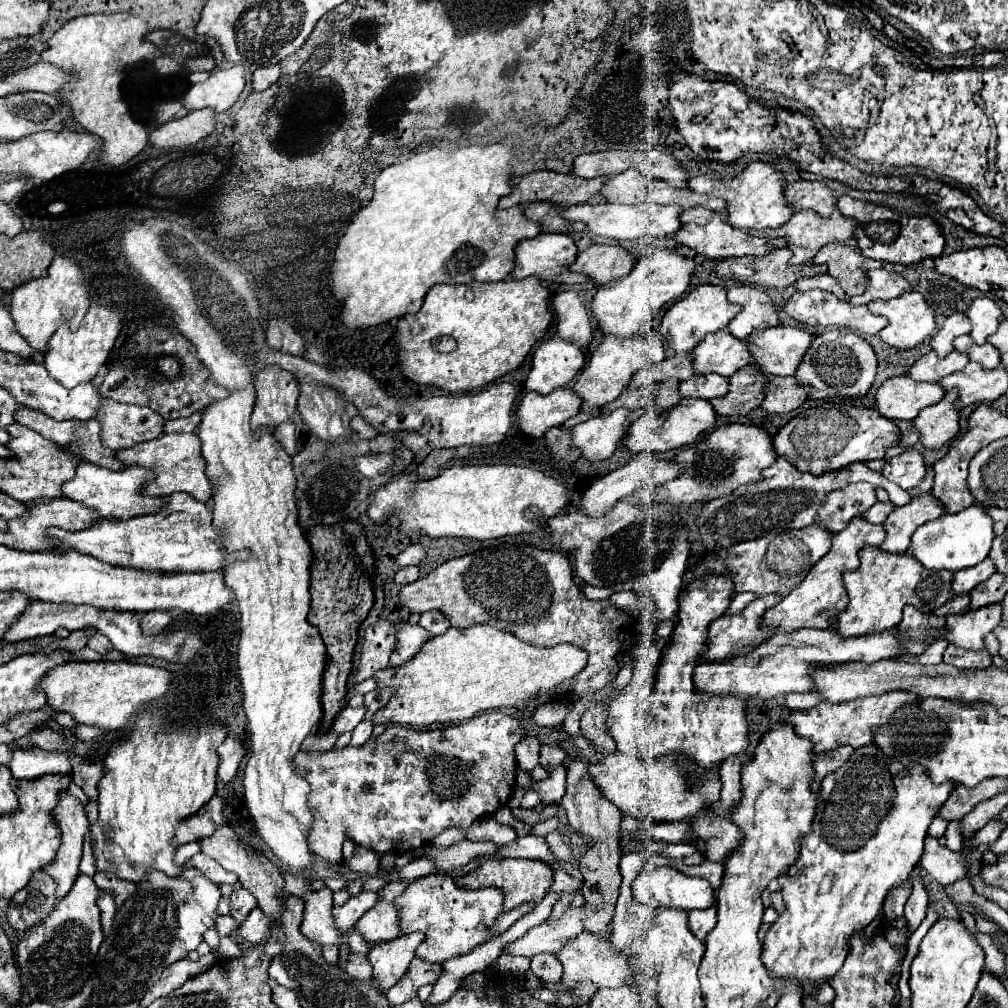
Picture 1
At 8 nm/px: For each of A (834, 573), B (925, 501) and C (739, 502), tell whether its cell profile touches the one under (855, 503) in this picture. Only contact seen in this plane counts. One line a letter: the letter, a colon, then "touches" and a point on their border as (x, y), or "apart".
A: touches (847, 524)
B: apart
C: touches (825, 499)

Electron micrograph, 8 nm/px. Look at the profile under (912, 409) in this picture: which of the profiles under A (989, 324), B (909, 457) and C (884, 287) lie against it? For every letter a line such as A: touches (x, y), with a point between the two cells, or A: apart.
A: apart
B: apart
C: apart

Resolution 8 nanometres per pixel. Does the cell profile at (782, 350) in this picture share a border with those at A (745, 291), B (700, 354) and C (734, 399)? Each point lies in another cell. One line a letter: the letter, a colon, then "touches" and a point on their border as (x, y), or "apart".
A: touches (763, 328)
B: touches (749, 351)
C: touches (761, 369)

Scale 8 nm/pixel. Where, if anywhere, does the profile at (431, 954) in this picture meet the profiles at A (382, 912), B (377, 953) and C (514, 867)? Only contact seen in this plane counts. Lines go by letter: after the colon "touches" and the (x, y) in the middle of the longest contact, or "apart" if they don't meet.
A: touches (399, 917)
B: touches (416, 931)
C: touches (483, 887)

